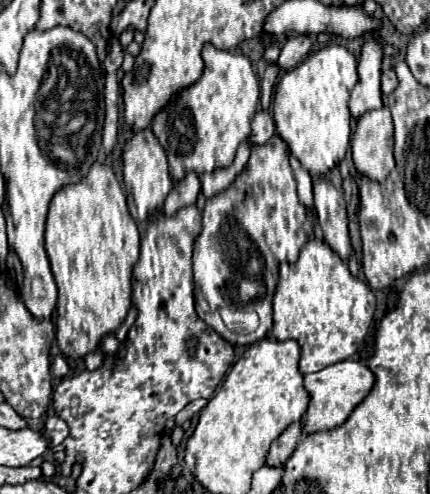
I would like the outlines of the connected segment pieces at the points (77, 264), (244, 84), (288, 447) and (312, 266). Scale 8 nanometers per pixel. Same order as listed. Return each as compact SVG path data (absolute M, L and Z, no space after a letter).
M94 163L86 179L76 185L68 185L54 195L47 213L44 239L50 267L58 285L56 341L66 357L82 359L88 353L94 353L100 347L100 339L114 333L126 319L132 303L132 267L136 265L140 253L138 227L128 213L126 195L110 167Z
M206 43L202 49L202 59L204 59L202 77L192 87L180 91L170 101L170 109L160 111L152 123L152 131L158 137L158 141L164 143L164 149L166 149L166 141L168 141L166 155L168 155L168 165L170 165L170 177L174 181L182 179L190 171L204 173L204 171L228 167L234 161L238 145L250 135L250 123L254 119L256 105L260 99L260 85L258 85L258 79L252 71L248 57L244 57L242 53L236 53L236 51L222 51L222 49L216 49L214 45Z
M302 421L292 423L292 425L272 443L270 453L268 453L268 459L266 459L268 465L278 467L278 465L284 465L284 463L288 461L288 457L292 455L294 447L296 447L296 443L298 443L298 439L300 439L300 435L302 435L302 427L304 427Z
M310 239L300 251L298 261L292 265L292 273L280 273L276 295L274 295L274 327L272 337L278 341L294 339L300 345L300 373L314 373L338 361L346 361L356 353L364 341L368 327L374 317L376 299L366 283L350 275L348 265L330 249L322 239Z

